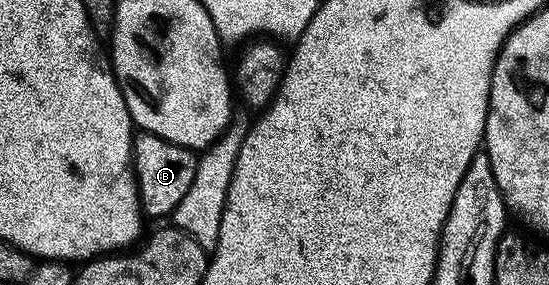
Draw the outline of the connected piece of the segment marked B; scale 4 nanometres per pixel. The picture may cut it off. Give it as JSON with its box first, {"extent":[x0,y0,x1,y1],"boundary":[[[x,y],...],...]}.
{"extent":[134,131,199,220],"boundary":[[[139,131],[134,137],[134,174],[138,182],[138,193],[142,199],[142,210],[147,217],[155,216],[162,220],[165,216],[175,215],[178,212],[180,202],[192,190],[192,182],[196,182],[196,170],[198,169],[199,157],[189,152],[184,146],[176,146],[164,138],[160,138],[151,132]]]}

